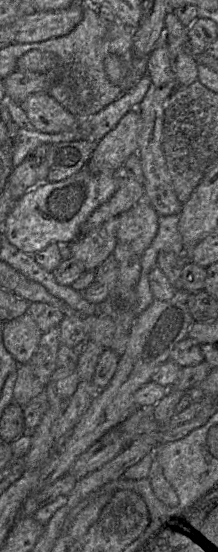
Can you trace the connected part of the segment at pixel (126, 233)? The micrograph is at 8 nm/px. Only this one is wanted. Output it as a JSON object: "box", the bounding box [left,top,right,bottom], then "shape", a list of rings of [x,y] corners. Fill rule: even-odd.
{"box":[117,199,158,257],"shape":[[[144,199],[118,215],[117,242],[127,244],[142,257],[158,230],[158,214]]]}

